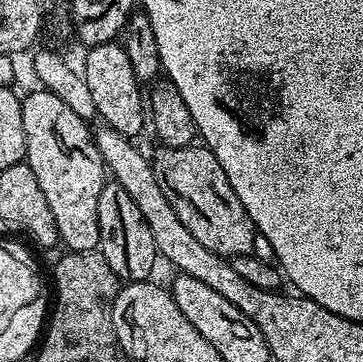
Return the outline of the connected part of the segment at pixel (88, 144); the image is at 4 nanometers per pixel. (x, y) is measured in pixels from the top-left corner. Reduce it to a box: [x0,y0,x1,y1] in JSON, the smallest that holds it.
[22,89,106,251]

